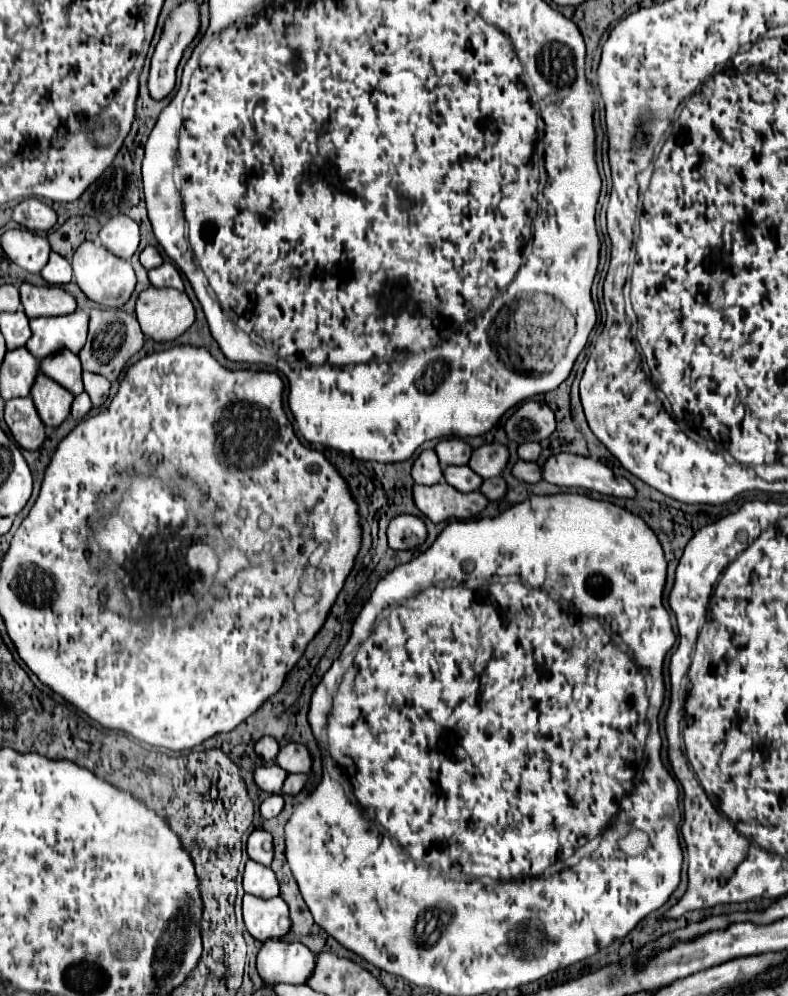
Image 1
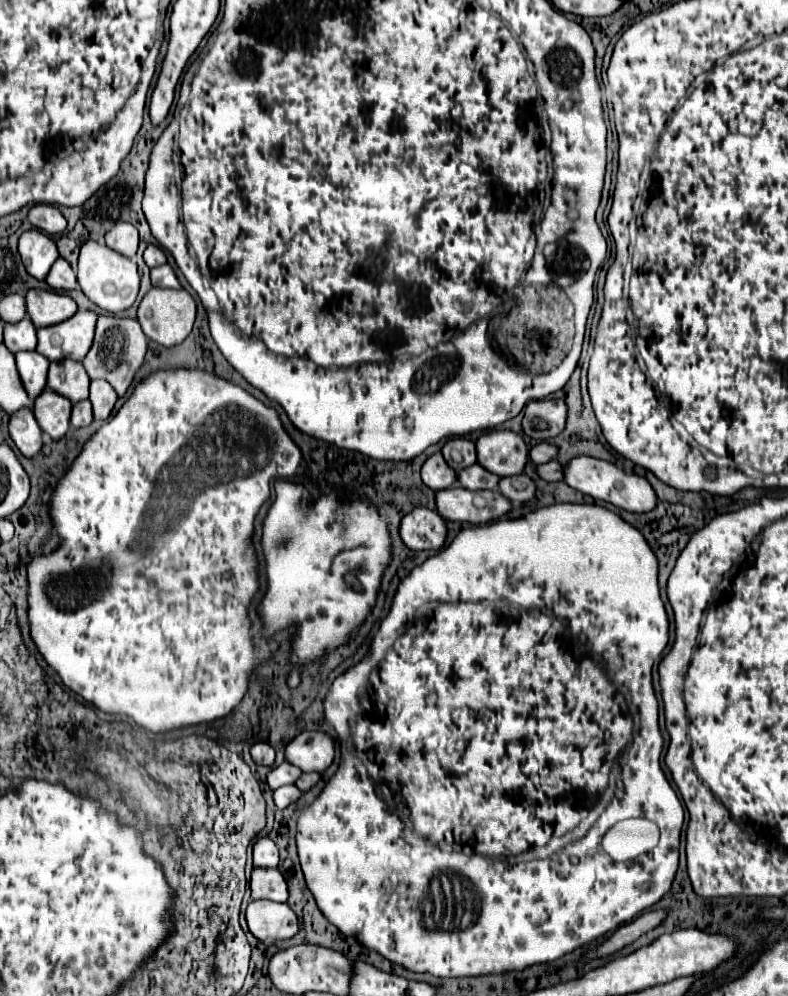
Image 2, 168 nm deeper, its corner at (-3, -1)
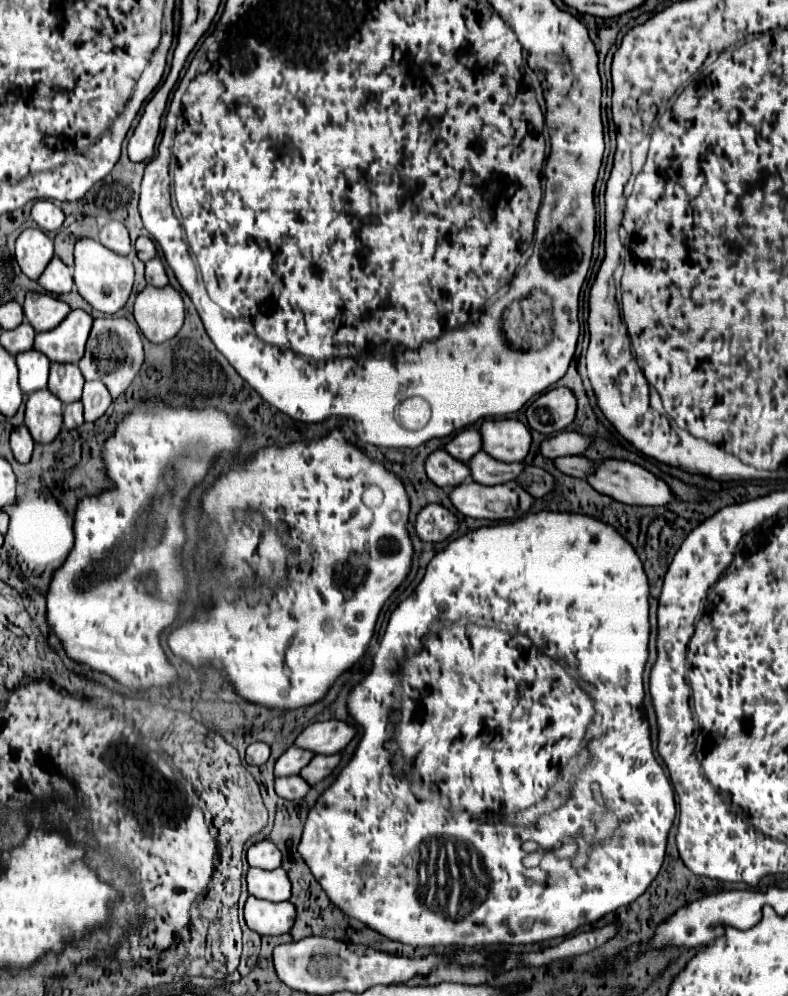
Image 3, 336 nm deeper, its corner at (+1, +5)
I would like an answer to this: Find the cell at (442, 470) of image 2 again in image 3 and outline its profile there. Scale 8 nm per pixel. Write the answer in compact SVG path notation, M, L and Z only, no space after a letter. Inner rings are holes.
M442 448L432 452L432 456L428 456L424 468L426 468L428 478L440 488L454 488L454 486L458 486L470 478L468 466L464 462L452 458Z

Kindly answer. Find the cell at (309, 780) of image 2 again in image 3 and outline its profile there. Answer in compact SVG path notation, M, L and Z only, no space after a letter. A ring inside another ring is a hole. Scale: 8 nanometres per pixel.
M332 754L332 756L314 756L310 760L310 764L304 768L304 772L300 772L300 776L314 786L316 782L320 782L322 778L326 778L340 762L340 754Z

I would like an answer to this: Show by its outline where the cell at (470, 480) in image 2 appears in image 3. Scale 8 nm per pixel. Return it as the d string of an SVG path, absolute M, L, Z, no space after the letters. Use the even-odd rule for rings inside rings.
M478 452L468 462L468 468L470 468L470 476L472 476L474 482L486 484L486 486L494 486L494 484L504 484L504 482L516 480L518 474L522 472L524 464L498 462L494 458L490 458L488 454L484 456L484 452Z

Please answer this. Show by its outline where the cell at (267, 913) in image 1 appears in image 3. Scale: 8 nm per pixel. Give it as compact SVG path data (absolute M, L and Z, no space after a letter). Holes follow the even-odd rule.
M248 896L244 904L244 920L250 930L262 936L280 936L294 926L296 910L290 902L268 902Z

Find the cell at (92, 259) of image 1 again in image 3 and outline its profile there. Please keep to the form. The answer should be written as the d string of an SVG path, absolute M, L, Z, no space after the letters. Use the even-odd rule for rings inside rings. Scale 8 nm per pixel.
M82 238L76 242L74 250L74 284L80 296L94 308L104 314L116 314L126 302L132 292L134 284L134 266L126 256L120 256L98 240Z

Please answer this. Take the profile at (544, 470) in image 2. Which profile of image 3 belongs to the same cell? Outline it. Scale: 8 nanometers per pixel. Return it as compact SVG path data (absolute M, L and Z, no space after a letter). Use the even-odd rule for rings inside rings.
M560 456L554 460L554 466L568 476L584 478L588 472L592 472L592 462L582 456Z

